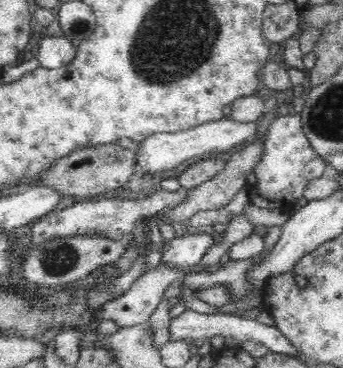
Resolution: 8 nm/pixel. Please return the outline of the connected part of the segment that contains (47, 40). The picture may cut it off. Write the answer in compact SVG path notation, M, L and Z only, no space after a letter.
M45 36L39 45L35 56L40 66L47 69L57 69L70 64L76 54L76 46L65 36Z

